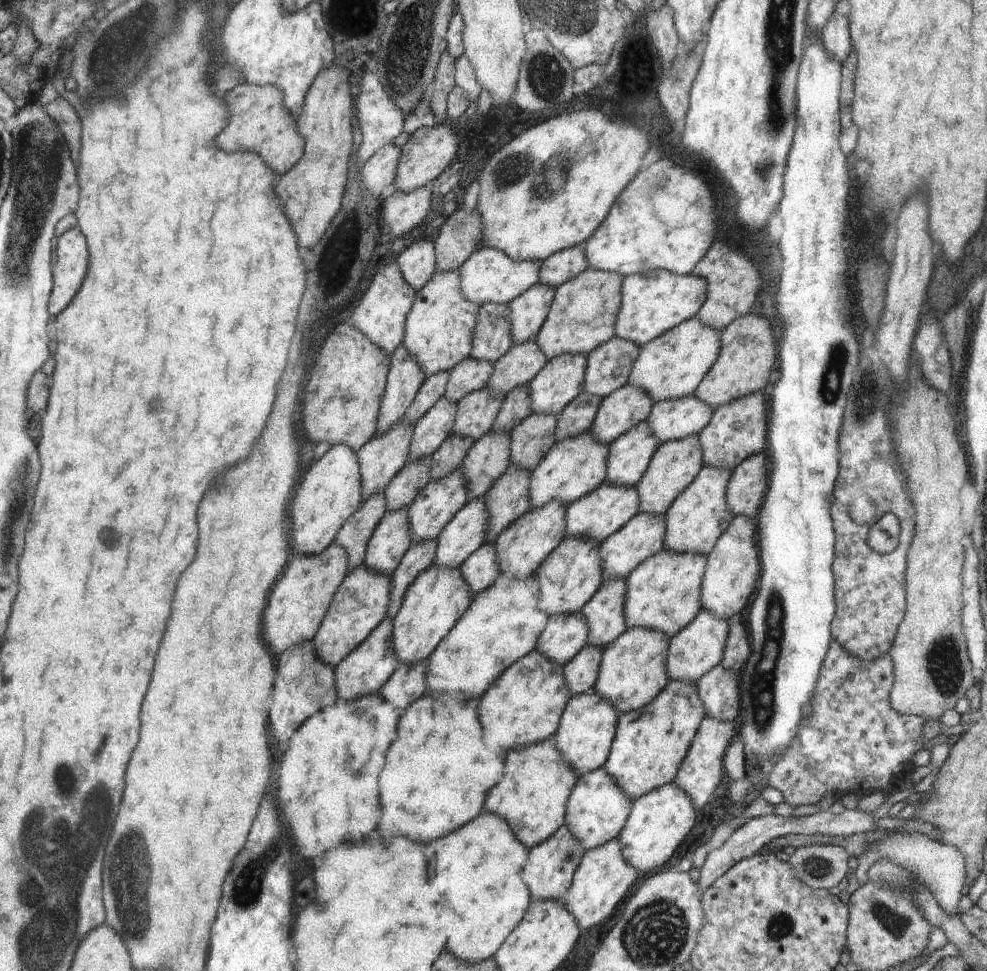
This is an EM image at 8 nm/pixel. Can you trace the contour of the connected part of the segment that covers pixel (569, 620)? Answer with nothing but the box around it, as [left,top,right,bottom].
[536,612,588,666]

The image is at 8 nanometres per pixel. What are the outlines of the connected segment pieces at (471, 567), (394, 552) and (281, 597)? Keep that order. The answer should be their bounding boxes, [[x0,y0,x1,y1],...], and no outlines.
[[459,543,501,596],[364,508,413,577],[266,542,348,652]]

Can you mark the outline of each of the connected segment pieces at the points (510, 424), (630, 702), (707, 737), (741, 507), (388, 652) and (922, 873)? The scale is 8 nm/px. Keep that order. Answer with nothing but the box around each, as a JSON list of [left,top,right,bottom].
[[493,385,533,432],[592,628,669,714],[674,717,736,810],[728,452,768,518],[335,616,401,701],[854,833,966,916]]

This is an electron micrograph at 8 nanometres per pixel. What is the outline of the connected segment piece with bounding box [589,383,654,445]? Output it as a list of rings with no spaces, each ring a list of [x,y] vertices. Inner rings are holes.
[[[627,383],[601,400],[590,436],[609,445],[638,428],[652,415],[653,398],[644,390]]]

